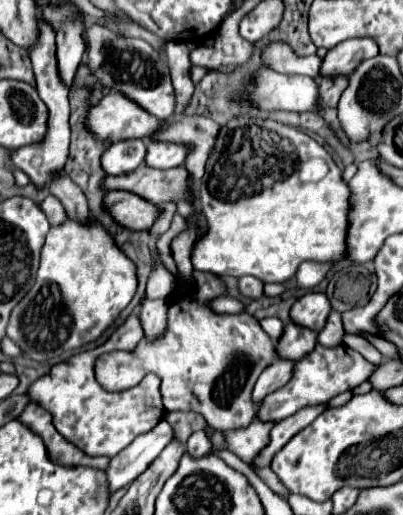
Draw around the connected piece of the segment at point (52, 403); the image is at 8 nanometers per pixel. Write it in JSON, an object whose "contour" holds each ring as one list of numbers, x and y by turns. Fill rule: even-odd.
{"contour":[[139,306,133,314,113,332,113,336,99,348,81,352,71,356,69,360,51,368,49,374,41,376,27,388,27,396,31,402,39,404,53,416,53,426,57,432,87,456,115,456,123,448,127,448,137,436,149,432,163,418,163,404,159,394,159,378,155,374,147,374,141,384,123,390,123,392,107,392,95,382,95,360,99,354,111,350,129,350,133,352,143,338,143,330,139,324]]}

